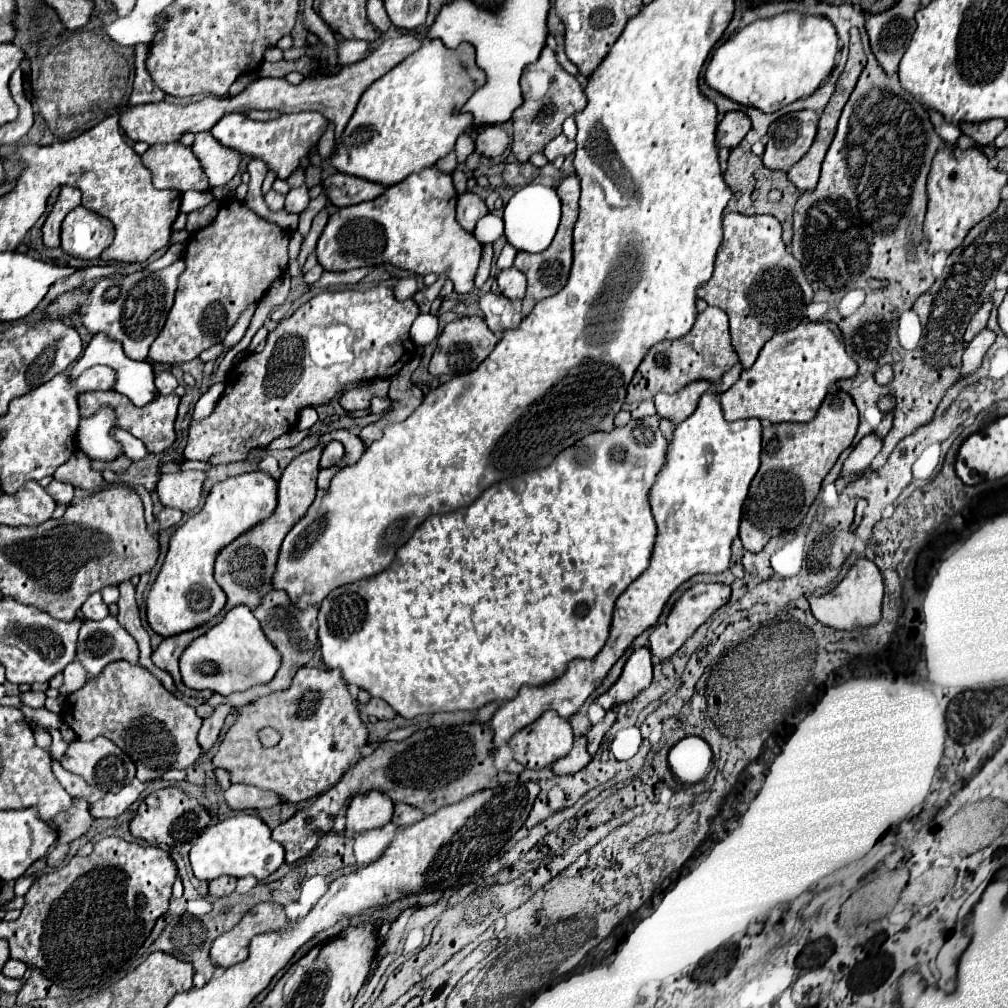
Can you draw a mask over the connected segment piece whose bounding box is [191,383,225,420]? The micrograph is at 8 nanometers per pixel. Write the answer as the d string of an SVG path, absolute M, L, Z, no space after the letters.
M224 383L214 384L196 403L191 419L203 420L207 418L213 411L213 408L215 408L216 403L219 401L219 398L221 398L221 394L223 394L224 390Z

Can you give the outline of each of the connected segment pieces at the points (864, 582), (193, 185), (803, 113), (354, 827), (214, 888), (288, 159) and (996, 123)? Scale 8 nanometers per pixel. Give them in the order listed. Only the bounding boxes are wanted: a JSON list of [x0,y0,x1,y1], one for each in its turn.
[[809,558,883,630],[141,142,211,192],[763,110,819,170],[347,790,393,832],[209,876,237,896],[211,112,327,180],[959,120,1007,146]]

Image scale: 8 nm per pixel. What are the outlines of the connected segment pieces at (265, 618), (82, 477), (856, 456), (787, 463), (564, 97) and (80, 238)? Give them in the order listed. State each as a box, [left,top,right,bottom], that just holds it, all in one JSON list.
[[209,590,319,708],[53,452,105,492],[843,434,883,474],[739,390,859,552],[513,46,585,162],[61,206,115,260]]

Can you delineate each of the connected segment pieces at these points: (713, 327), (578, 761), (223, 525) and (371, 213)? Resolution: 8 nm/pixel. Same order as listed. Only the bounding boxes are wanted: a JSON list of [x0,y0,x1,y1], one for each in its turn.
[[627,306,739,404],[553,736,591,776],[147,472,277,638],[317,166,481,294]]

